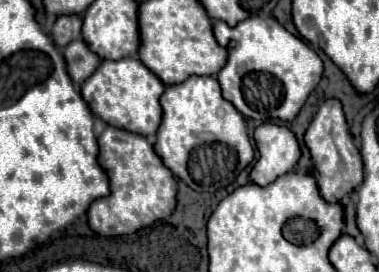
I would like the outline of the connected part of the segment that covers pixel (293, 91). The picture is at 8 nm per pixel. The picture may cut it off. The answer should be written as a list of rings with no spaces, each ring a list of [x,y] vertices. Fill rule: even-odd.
[[[247,18],[239,22],[235,28],[229,28],[221,20],[213,20],[213,34],[221,46],[227,48],[227,62],[217,74],[221,84],[223,98],[229,100],[245,118],[261,120],[261,122],[291,122],[307,100],[309,92],[319,84],[323,74],[321,58],[297,36],[289,34],[275,18]]]

